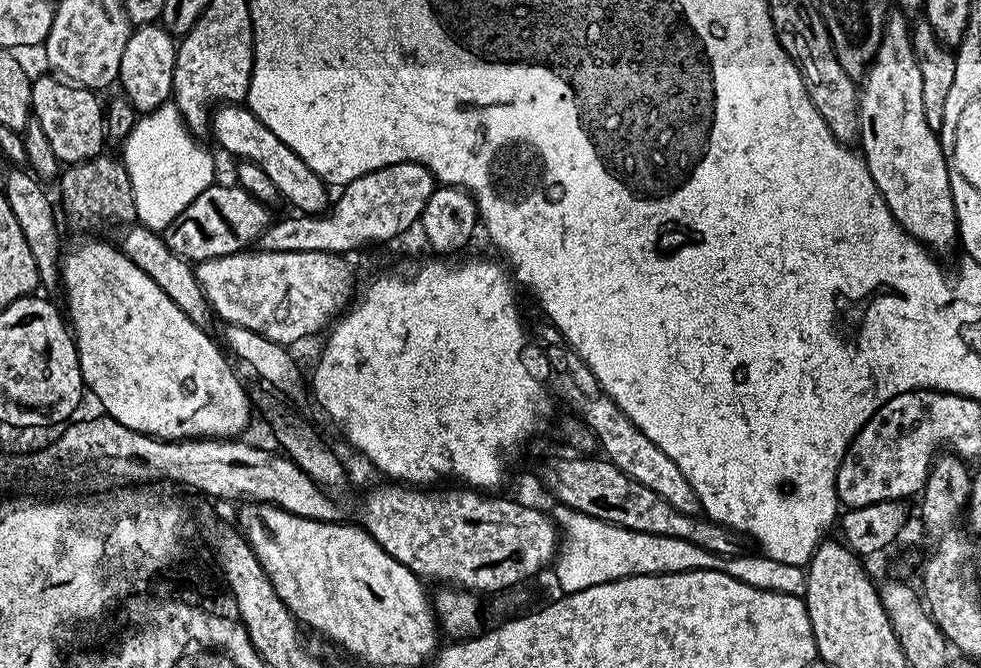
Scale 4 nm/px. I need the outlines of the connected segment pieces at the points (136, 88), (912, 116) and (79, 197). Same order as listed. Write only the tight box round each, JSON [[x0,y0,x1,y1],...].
[[118,22,176,113],[858,10,958,254],[58,154,136,226]]

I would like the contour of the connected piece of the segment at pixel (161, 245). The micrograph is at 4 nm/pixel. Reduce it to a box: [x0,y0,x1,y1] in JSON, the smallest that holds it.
[121,224,214,328]

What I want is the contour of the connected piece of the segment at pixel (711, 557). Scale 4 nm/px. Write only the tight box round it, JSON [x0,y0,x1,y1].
[550,502,806,596]

